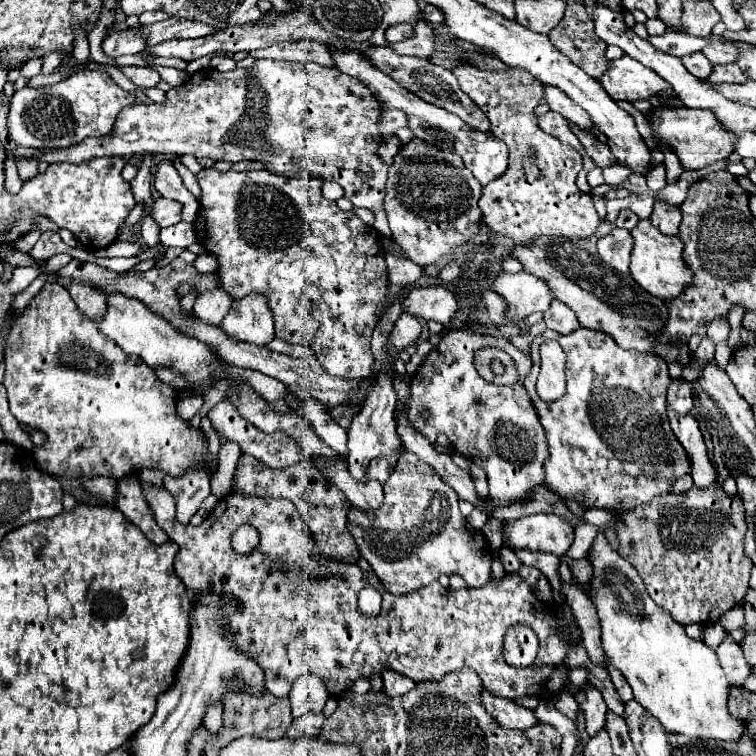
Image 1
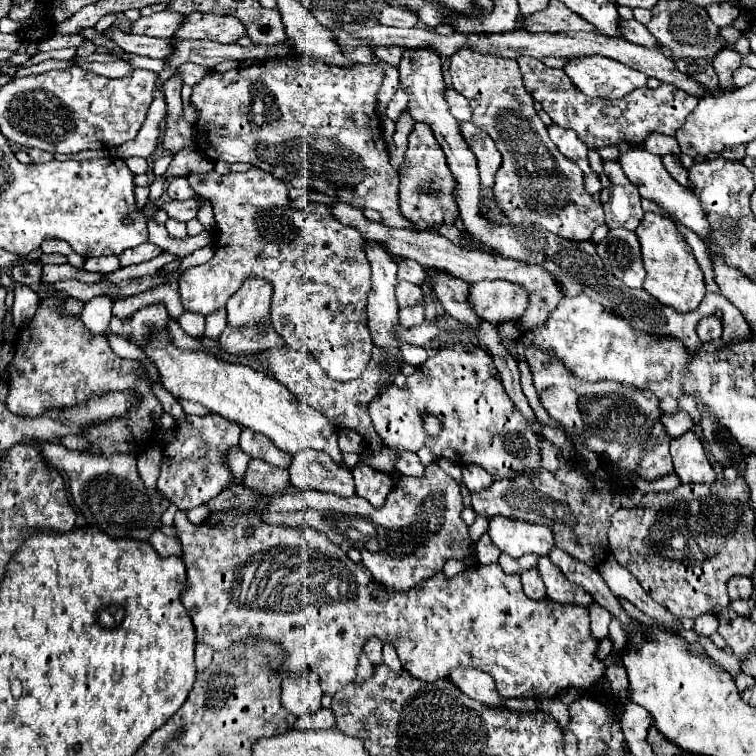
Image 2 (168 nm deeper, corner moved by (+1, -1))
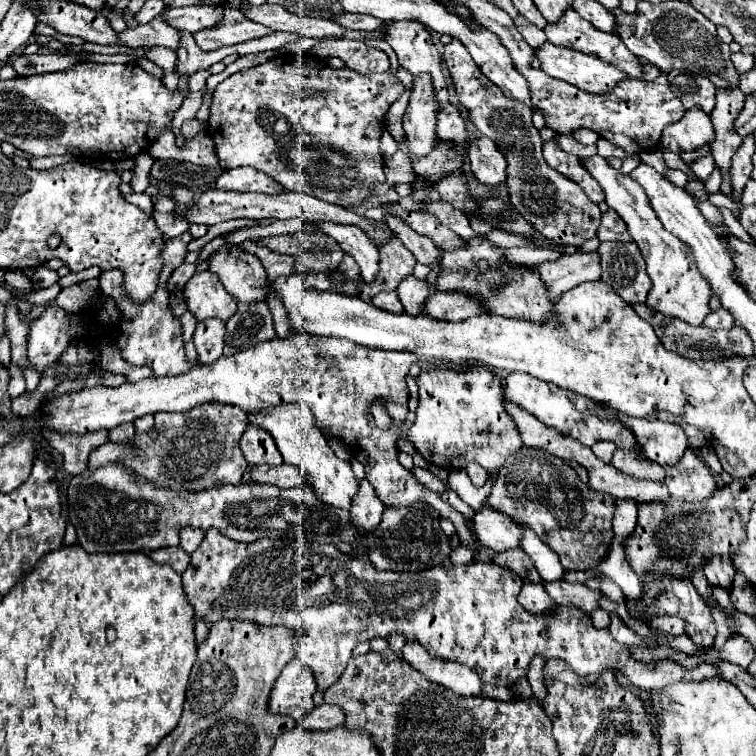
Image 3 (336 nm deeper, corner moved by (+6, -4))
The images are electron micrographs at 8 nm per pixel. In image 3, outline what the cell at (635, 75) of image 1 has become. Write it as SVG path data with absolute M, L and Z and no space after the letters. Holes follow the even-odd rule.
M544 43L540 49L536 49L536 55L542 63L542 71L548 73L550 77L556 77L556 79L562 79L582 91L588 91L588 93L604 93L604 91L610 91L614 89L622 79L628 77L628 73L624 73L620 67L616 65L610 65L606 61L602 61L600 57L594 57L594 55L588 55L588 53L580 53L576 49L564 49L560 45L552 45L552 43Z

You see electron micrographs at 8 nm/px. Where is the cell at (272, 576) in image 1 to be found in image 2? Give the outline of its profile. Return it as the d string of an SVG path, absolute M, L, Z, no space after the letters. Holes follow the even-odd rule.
M181 510L175 514L175 526L177 526L179 542L183 546L183 562L185 562L185 568L187 568L187 590L183 592L181 600L183 600L183 606L187 608L187 612L189 612L193 624L195 624L197 640L211 646L213 650L227 650L233 642L237 642L245 636L251 636L251 634L273 640L273 642L279 642L287 650L287 658L281 666L281 674L289 676L289 674L299 674L307 668L315 670L321 678L323 692L329 694L329 696L333 696L337 690L341 690L343 686L347 686L349 682L355 680L357 658L363 652L363 646L371 636L377 636L383 642L395 644L403 668L419 680L435 682L439 678L447 678L451 668L473 666L473 668L479 668L479 670L483 670L483 672L487 672L495 678L497 692L503 698L555 698L559 692L563 692L567 688L587 690L605 672L605 664L595 656L599 642L593 642L593 636L589 634L589 610L583 608L583 606L561 606L559 602L553 602L549 598L543 598L543 600L527 598L523 588L521 588L519 574L505 574L499 564L489 564L489 566L477 564L469 570L463 570L461 574L457 574L453 578L447 578L441 572L441 574L435 574L433 578L429 578L429 582L421 582L421 586L413 586L413 590L407 590L405 594L389 594L389 590L385 590L385 586L377 586L377 582L373 582L373 574L369 574L369 570L365 570L365 566L361 566L361 562L359 564L353 562L343 550L341 552L329 552L331 542L327 540L325 534L319 534L315 530L307 530L307 528L305 530L297 528L295 530L295 528L269 526L269 524L263 524L257 514L249 514L245 518L243 514L235 514L235 512L219 512L219 514L215 514L215 522L209 518L203 524L195 526L187 520L185 512L181 512ZM249 528L253 528L253 534L247 532Z

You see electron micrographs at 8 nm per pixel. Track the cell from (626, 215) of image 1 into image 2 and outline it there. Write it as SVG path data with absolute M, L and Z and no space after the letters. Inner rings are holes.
M605 160L605 172L611 178L611 198L603 204L605 210L605 226L609 230L615 228L627 228L635 230L641 222L643 208L641 208L641 196L637 194L637 188L625 178L625 172L617 162Z

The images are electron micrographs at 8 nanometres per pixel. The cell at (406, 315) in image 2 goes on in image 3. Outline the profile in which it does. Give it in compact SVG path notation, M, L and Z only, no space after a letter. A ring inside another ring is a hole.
M412 275L412 277L406 277L406 279L398 285L396 293L398 293L398 297L400 297L402 305L404 305L404 311L406 311L408 315L420 315L422 309L424 309L426 299L428 299L428 295L430 295L426 283L424 283L424 281L418 281L414 275Z

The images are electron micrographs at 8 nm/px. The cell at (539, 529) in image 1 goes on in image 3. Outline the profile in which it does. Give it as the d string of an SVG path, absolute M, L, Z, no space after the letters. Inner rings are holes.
M484 505L474 515L474 531L476 531L478 541L484 547L500 553L500 551L520 547L524 529L516 521L512 521L508 515L496 513L488 505Z

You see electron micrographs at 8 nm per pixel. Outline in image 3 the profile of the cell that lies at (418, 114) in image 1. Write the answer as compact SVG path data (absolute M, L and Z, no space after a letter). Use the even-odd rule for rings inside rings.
M478 137L468 147L470 169L474 177L484 185L498 185L506 179L504 155L496 149L496 143L488 137Z

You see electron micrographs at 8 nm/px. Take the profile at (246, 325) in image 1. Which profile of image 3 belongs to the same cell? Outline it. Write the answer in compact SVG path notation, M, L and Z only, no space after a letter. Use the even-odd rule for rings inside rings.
M222 245L210 257L210 271L214 271L226 291L238 303L254 303L266 299L268 277L254 255L238 249L238 245Z

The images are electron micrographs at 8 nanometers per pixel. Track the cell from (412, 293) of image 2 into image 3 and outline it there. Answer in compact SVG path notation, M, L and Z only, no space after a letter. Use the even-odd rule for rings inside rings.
M384 291L384 293L378 293L378 295L372 299L372 303L376 303L380 309L388 309L388 311L392 311L392 313L402 313L402 311L404 311L404 307L402 307L396 291L392 291L392 293L386 293L386 291Z

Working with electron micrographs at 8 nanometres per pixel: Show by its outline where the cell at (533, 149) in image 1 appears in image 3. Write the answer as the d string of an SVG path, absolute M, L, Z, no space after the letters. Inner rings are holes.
M452 39L444 47L444 61L452 75L456 97L468 111L468 119L472 121L476 131L496 141L500 153L506 157L506 185L514 209L550 241L580 247L584 241L596 237L602 213L598 205L586 197L578 183L568 181L568 177L546 163L546 159L542 157L542 139L538 135L538 129L532 125L532 109L518 99L506 97L500 87L484 77L482 71L474 65L470 53L464 49L464 45L460 45L460 41Z

